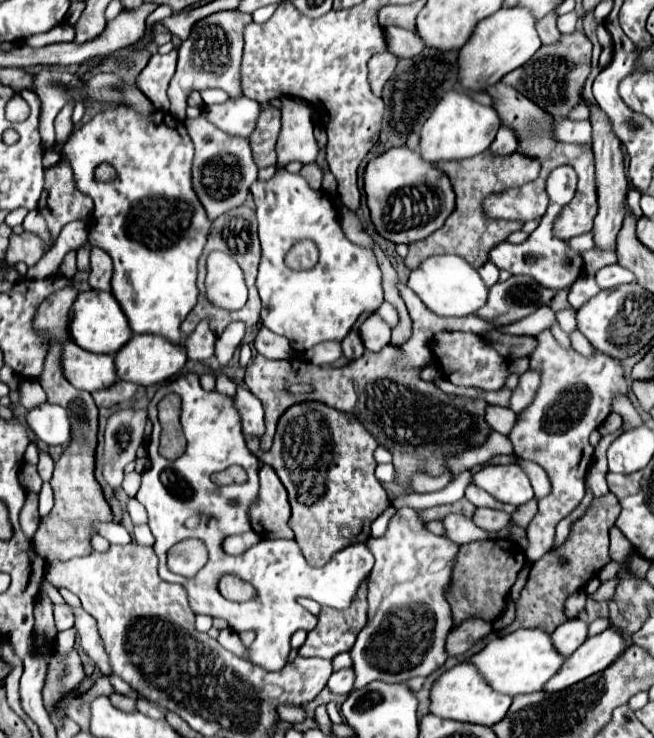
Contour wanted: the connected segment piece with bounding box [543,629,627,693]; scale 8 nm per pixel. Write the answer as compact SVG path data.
M605 629L603 633L589 637L573 655L565 659L561 669L547 681L543 687L545 693L563 691L593 673L607 669L623 651L627 649L627 641L615 631Z

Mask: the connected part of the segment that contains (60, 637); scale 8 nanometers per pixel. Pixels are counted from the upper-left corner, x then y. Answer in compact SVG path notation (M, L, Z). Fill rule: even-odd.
M74 628L57 633L57 643L55 643L55 647L57 647L57 653L59 653L61 657L65 657L65 655L67 655L67 653L73 649L73 645L75 645L75 639L77 639L77 631L75 631Z

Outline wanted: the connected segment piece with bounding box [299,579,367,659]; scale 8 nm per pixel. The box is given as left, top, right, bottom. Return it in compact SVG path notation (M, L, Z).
M367 579L359 585L353 603L349 609L331 609L331 607L321 607L321 613L317 615L317 625L307 633L307 641L299 649L301 657L321 657L321 659L333 659L337 653L349 651L351 645L355 643L355 637L359 629L363 629L367 621Z

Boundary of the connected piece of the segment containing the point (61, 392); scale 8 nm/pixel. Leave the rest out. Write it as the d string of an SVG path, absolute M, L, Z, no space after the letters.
M53 341L43 371L37 377L41 387L47 393L49 403L57 403L67 409L71 419L71 441L67 449L61 453L59 461L55 463L55 471L51 477L51 485L55 491L55 507L49 515L41 519L41 525L33 537L37 553L45 561L69 561L73 557L83 557L93 551L91 537L95 535L95 521L113 521L113 511L103 495L101 485L95 479L95 449L97 449L97 405L89 391L75 389L59 369L59 353L61 341Z

